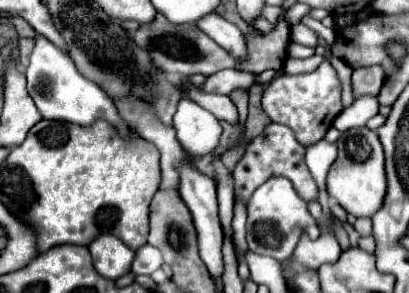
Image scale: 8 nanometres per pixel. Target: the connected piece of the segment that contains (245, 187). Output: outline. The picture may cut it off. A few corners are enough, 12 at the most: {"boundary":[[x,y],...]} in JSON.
{"boundary":[[268,124],[236,164],[234,194],[248,202],[270,176],[286,176],[304,200],[318,198],[304,146]]}

